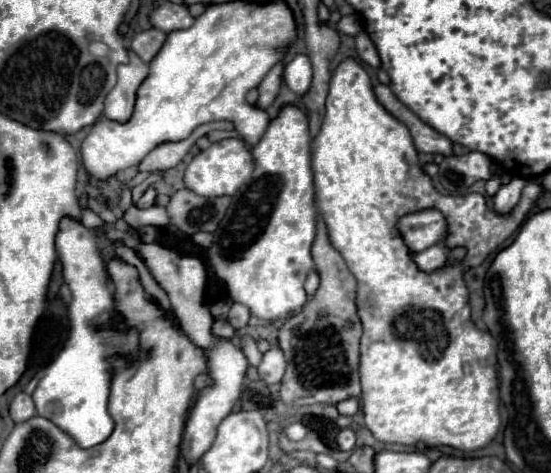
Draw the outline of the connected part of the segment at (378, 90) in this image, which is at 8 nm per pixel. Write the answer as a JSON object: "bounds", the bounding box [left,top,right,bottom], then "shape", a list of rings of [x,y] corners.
{"bounds":[375,84,453,156],"shape":[[[377,84],[375,86],[375,96],[377,100],[385,106],[385,110],[389,114],[393,114],[397,120],[401,120],[415,142],[417,152],[425,152],[425,154],[443,154],[443,156],[451,156],[453,154],[453,142],[447,140],[447,136],[435,132],[431,126],[427,126],[423,120],[419,120],[409,108],[405,108],[395,94],[389,90],[389,86],[385,84]]]}

